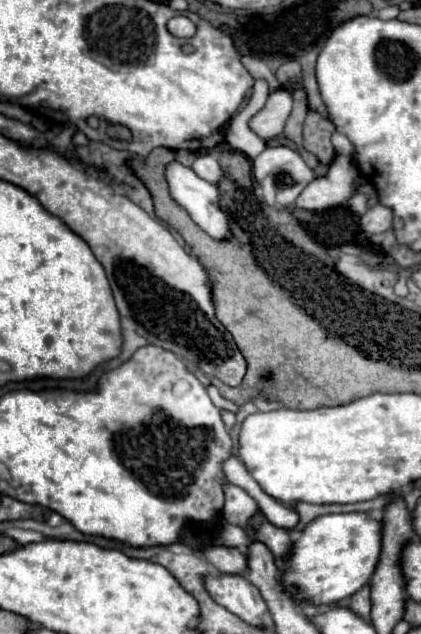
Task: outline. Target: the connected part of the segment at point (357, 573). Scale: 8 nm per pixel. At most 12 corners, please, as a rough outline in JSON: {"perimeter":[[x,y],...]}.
{"perimeter":[[314,518],[278,572],[294,604],[332,606],[370,582],[382,524]]}

